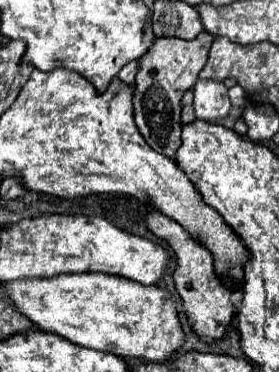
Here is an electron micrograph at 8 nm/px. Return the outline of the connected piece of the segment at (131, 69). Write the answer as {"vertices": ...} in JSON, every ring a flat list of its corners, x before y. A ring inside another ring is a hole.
{"vertices":[[130,62,130,64,126,64,126,66,118,72,118,80,124,82,124,84,128,84,128,86,132,86,134,76,136,76,136,66,138,66,138,62]]}

